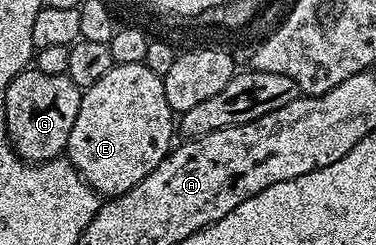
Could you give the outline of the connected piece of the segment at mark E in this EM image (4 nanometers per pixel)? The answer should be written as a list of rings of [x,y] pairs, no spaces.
[[[144,62],[115,64],[107,76],[84,87],[67,157],[98,195],[126,194],[169,154],[174,145],[173,130],[175,134],[175,112],[167,104],[163,78]]]

